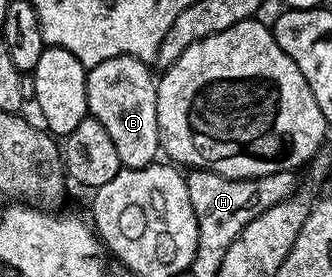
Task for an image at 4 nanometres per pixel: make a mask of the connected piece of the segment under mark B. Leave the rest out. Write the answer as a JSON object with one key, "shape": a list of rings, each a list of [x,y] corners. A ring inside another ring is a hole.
{"shape":[[[116,55],[106,57],[100,63],[89,66],[86,75],[89,116],[95,117],[100,123],[100,127],[104,127],[104,131],[108,131],[108,136],[116,147],[116,155],[120,155],[120,163],[124,169],[142,169],[145,165],[155,164],[160,157],[158,116],[156,115],[158,83],[155,74],[150,74],[150,69],[146,65],[149,64],[143,58]]]}

